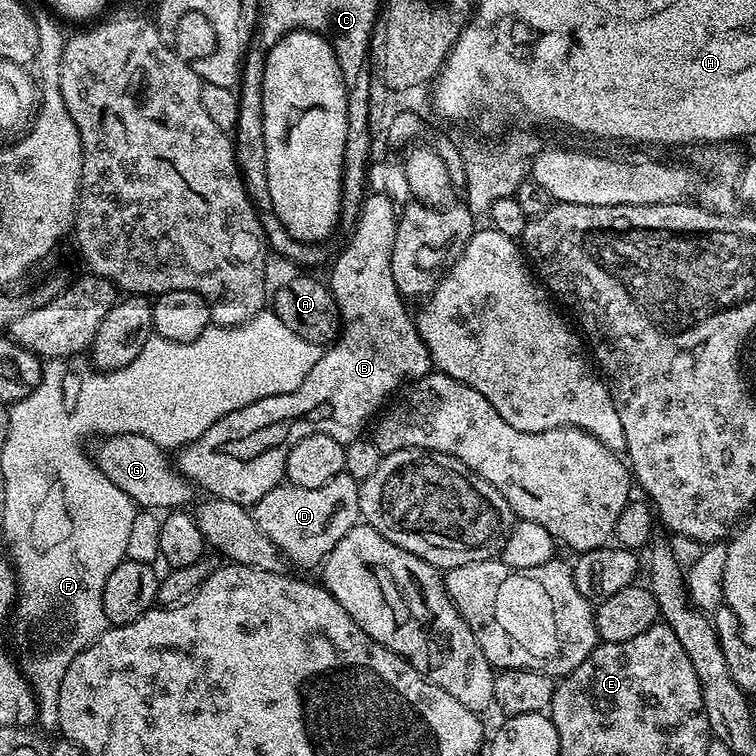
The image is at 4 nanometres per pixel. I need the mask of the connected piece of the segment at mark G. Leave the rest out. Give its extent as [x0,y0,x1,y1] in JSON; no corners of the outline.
[94,434,193,510]

